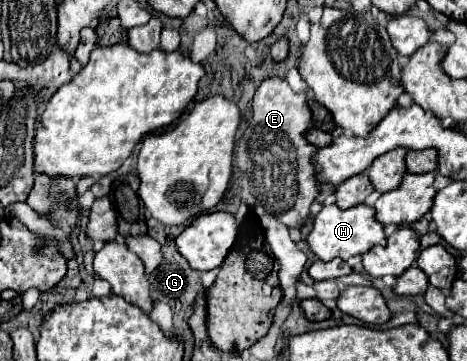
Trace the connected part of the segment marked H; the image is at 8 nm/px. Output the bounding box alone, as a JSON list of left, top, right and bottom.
[306,203,386,261]

